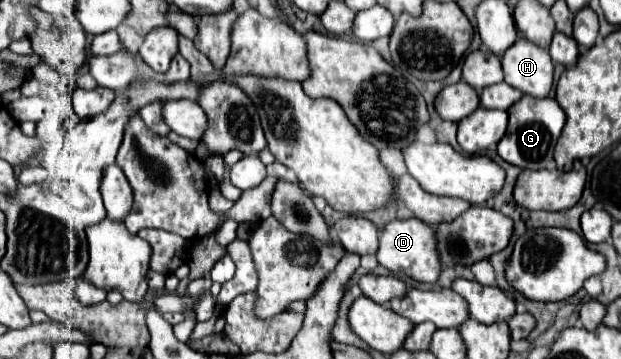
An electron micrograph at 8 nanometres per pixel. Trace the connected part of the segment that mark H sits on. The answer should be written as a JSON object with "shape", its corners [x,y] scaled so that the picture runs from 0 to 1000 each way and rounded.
{"shape":[[[833,109],[810,153],[813,231],[858,270],[881,270],[890,242],[890,170],[881,136]]]}

